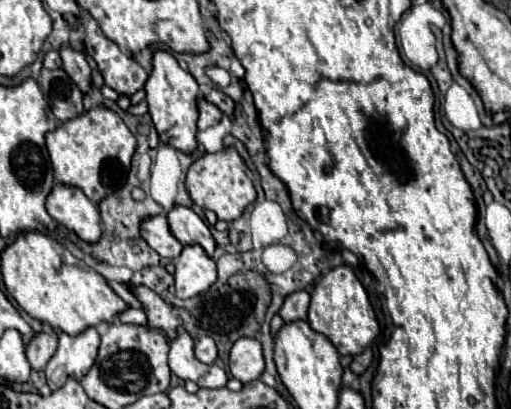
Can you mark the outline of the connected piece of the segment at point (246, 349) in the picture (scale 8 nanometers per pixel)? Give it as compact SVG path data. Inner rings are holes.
M243 337L231 347L229 355L229 371L235 379L249 383L253 379L259 379L261 373L265 371L265 361L263 361L263 351L261 343L257 339Z

